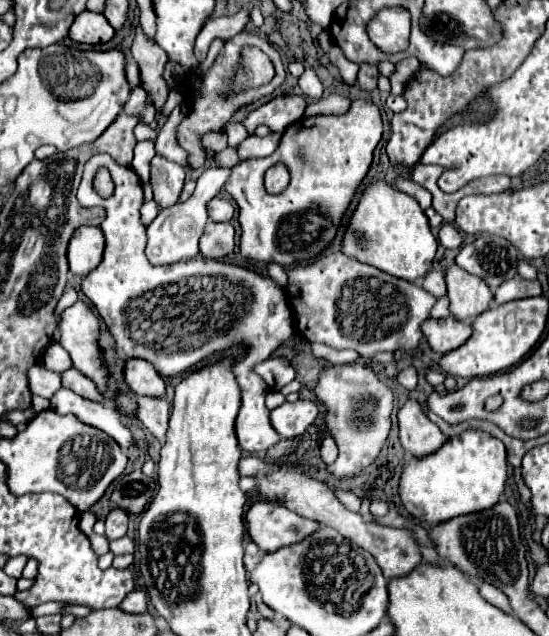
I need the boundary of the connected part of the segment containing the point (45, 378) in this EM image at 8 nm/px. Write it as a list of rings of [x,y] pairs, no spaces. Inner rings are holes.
[[[33,366],[29,368],[29,390],[35,396],[43,396],[43,398],[51,398],[59,388],[61,388],[61,374],[47,370],[45,366]]]

